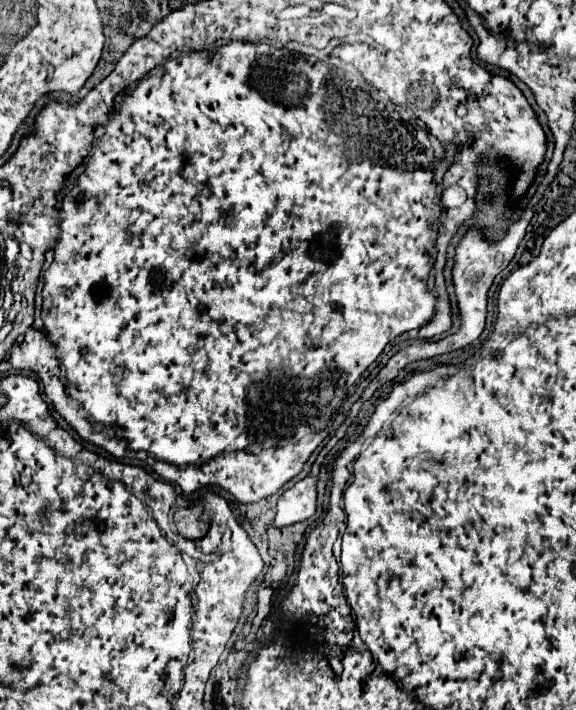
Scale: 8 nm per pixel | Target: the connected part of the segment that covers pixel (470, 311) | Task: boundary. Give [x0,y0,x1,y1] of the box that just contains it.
[378,191,540,381]

